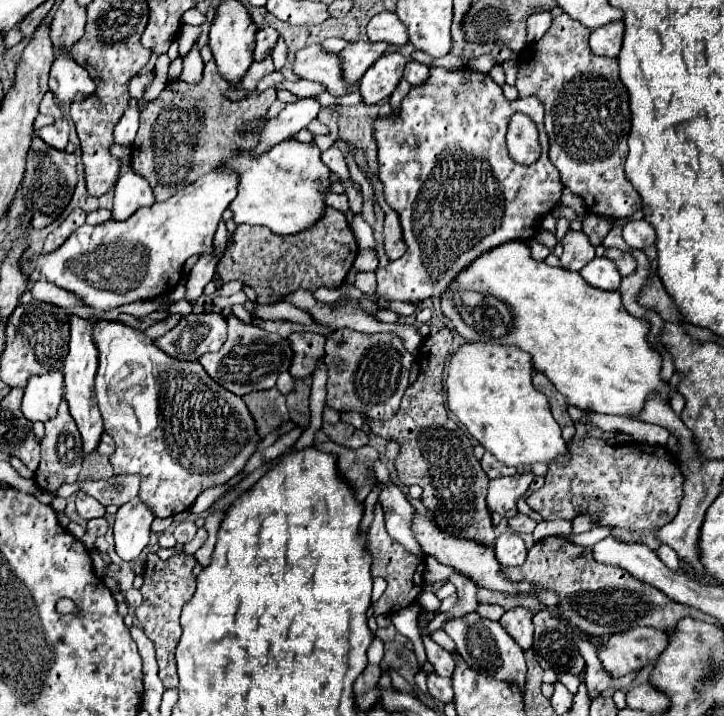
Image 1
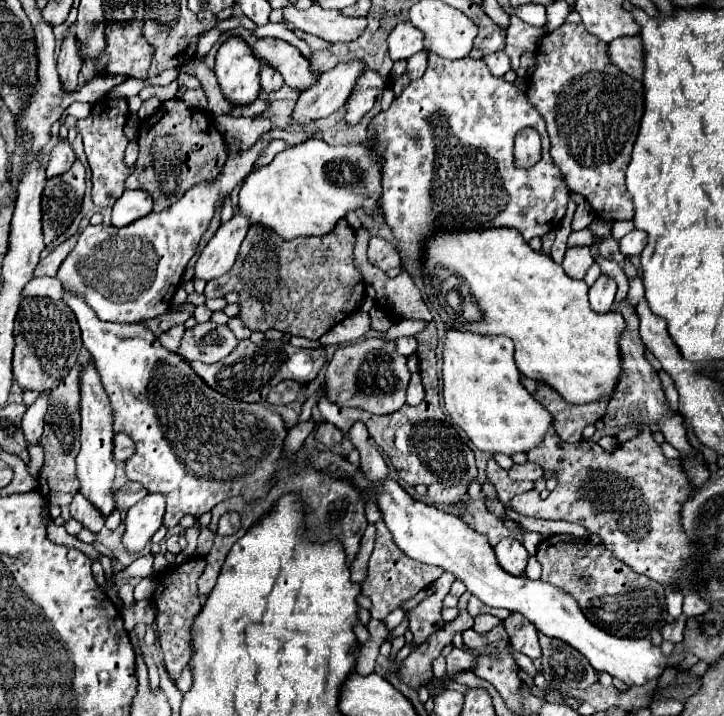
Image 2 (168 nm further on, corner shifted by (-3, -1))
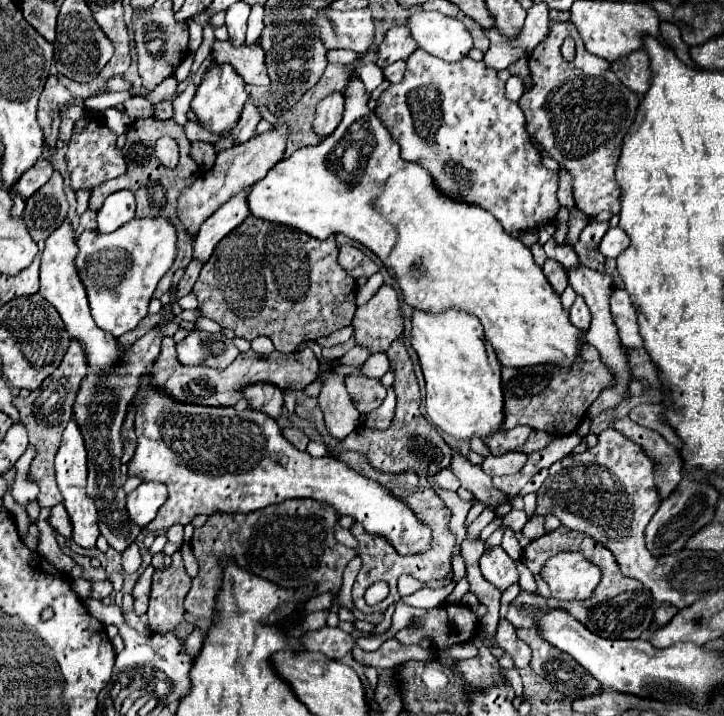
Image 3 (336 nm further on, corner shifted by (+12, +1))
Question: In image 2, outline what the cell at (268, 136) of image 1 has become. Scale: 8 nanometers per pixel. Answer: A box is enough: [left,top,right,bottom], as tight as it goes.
[56,132,270,322]

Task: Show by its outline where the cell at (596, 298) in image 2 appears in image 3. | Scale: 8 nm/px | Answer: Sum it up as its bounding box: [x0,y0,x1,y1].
[569,296,591,332]

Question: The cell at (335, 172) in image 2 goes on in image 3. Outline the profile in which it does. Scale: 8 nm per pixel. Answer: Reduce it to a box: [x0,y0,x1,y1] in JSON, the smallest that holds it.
[247,78,583,368]

